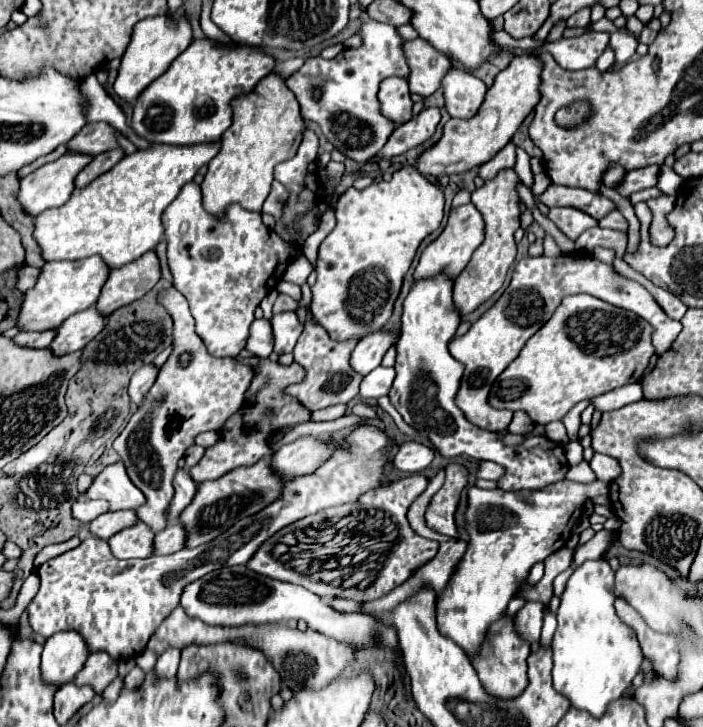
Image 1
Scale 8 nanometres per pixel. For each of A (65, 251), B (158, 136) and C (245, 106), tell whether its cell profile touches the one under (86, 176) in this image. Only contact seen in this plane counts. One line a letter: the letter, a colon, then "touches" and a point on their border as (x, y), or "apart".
A: touches (101, 174)
B: apart
C: apart

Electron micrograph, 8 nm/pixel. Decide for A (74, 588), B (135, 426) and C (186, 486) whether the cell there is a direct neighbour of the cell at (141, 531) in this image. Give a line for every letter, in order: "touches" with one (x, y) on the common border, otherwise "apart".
A: touches (125, 559)
B: touches (147, 526)
C: apart

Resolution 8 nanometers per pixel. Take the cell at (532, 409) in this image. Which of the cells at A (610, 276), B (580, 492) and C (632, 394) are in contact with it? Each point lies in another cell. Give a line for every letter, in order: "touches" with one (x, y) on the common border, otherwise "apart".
A: touches (551, 317)
B: apart
C: touches (613, 389)

